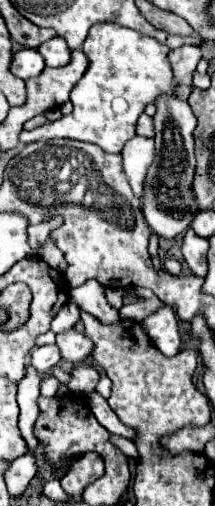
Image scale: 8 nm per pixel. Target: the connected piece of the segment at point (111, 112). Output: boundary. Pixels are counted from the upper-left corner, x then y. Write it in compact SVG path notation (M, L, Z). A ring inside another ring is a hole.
M101 22L89 30L81 50L89 58L89 66L83 78L71 90L73 112L31 132L23 130L21 142L71 138L97 144L105 152L117 154L125 142L135 136L137 118L141 116L143 108L155 100L155 96L163 92L177 94L183 100L189 96L191 86L177 86L173 82L173 72L167 60L169 48L151 36L147 38L131 28Z

